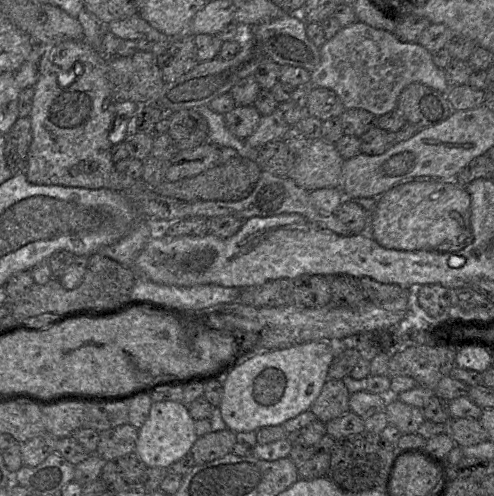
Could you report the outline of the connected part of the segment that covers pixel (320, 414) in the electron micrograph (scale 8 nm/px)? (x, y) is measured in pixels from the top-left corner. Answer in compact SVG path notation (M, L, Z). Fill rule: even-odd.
M327 379L310 410L316 420L327 423L350 411L350 393L340 379Z

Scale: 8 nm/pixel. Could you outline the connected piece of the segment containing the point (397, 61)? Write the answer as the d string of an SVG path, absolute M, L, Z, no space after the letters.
M360 21L341 27L336 35L320 47L320 62L310 74L310 86L323 87L335 92L346 109L363 109L381 116L397 109L401 91L413 82L423 83L441 93L447 93L449 85L443 69L433 62L433 55L417 42L402 42L393 32L376 29Z

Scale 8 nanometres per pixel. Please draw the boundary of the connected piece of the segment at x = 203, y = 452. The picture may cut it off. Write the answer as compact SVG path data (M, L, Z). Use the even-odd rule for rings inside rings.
M228 428L210 431L197 438L190 454L196 464L204 464L230 453L236 442L236 433Z

